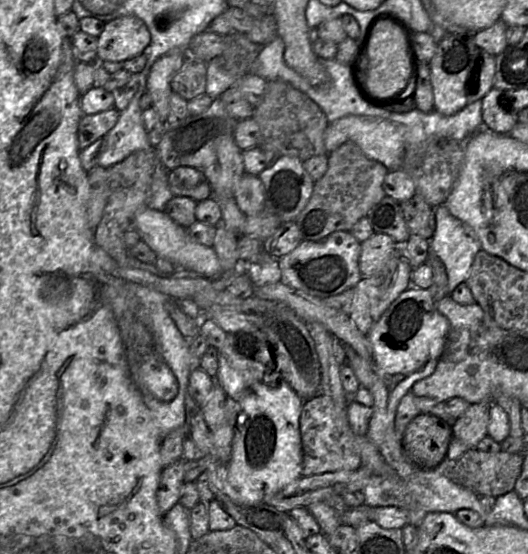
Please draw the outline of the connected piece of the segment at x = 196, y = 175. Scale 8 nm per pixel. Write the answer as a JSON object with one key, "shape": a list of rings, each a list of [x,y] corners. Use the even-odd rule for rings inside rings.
{"shape":[[[179,166],[168,170],[167,183],[174,196],[184,196],[196,202],[212,196],[212,187],[201,169]]]}

